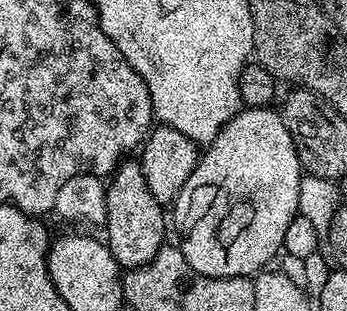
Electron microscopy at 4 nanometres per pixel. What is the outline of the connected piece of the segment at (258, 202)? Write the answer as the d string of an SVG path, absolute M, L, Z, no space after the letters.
M245 107L205 147L172 204L180 234L178 247L191 268L208 277L251 277L285 247L287 229L299 213L298 190L304 172L293 138L273 107Z

